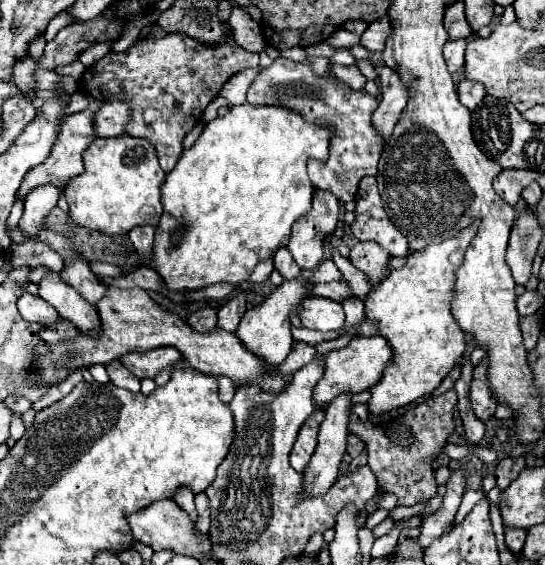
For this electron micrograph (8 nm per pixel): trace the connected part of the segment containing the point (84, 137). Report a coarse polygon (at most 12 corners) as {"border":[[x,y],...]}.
{"border":[[101,101],[61,119],[49,157],[25,175],[17,199],[45,183],[63,189],[83,171]]}

